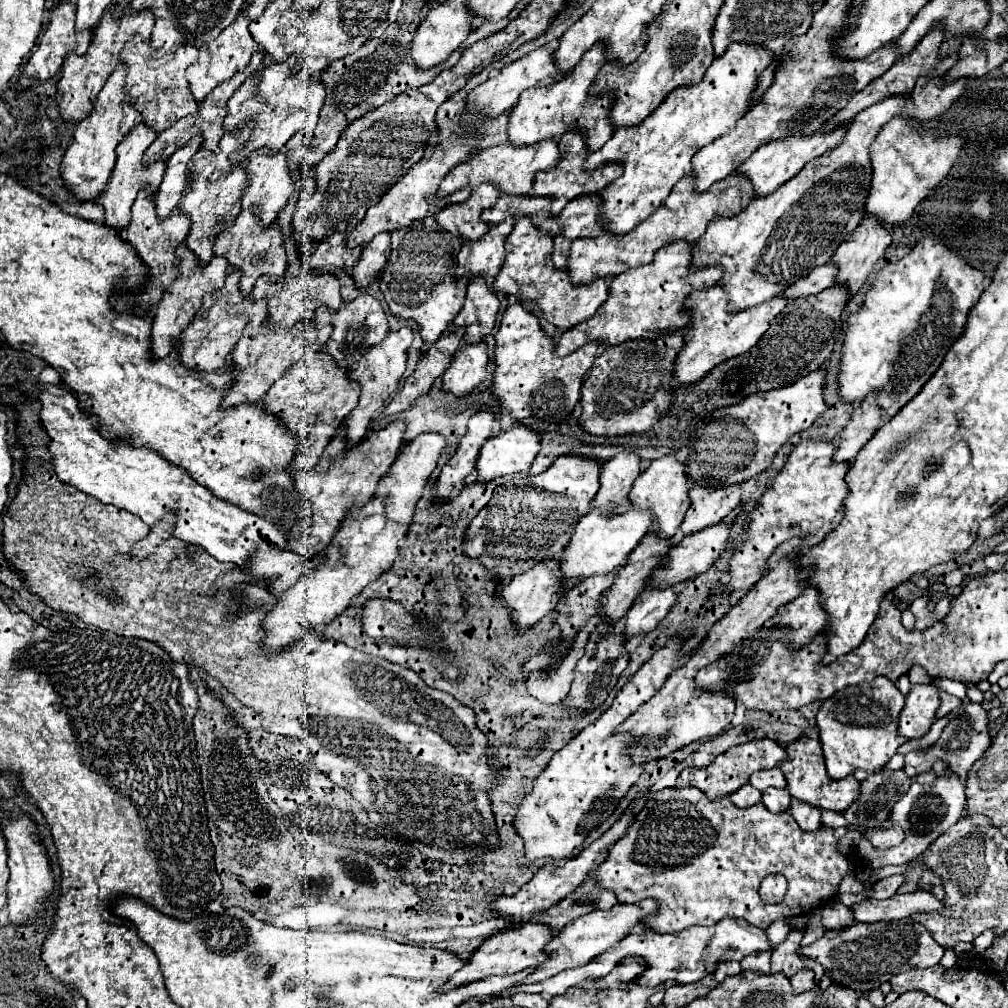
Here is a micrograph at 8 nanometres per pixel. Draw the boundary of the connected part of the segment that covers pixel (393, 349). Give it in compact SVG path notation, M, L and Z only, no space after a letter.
M401 328L395 332L389 332L387 338L371 348L367 348L367 352L363 352L357 370L353 372L351 378L361 382L361 396L359 396L359 404L355 410L351 410L351 414L345 420L347 426L347 440L349 444L355 444L357 440L361 440L367 430L369 430L369 422L371 418L387 404L387 398L397 390L397 384L405 372L405 364L407 364L407 350L413 342L413 332L411 328Z

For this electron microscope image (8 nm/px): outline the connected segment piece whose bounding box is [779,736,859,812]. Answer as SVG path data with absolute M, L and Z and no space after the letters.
M801 736L799 740L787 744L785 752L787 752L789 758L783 760L783 764L779 764L779 768L781 768L781 772L787 778L787 790L789 790L789 794L793 798L809 802L809 804L813 804L817 808L827 808L827 810L835 810L835 812L847 810L849 804L853 800L857 800L857 796L859 796L859 782L855 780L855 776L845 776L843 780L831 780L827 776L819 740Z

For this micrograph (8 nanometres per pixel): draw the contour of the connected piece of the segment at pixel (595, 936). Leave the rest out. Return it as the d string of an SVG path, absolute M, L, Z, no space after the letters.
M647 898L647 900L641 900L639 904L615 904L611 910L595 910L595 912L589 912L585 916L579 916L577 920L569 922L549 944L547 944L547 952L549 952L549 958L547 962L543 962L529 978L527 982L541 982L545 978L551 978L567 968L577 968L577 966L585 966L587 962L595 960L597 956L601 956L603 952L611 950L619 940L623 940L631 928L637 928L639 924L645 928L645 920L647 916L653 916L657 912L657 902Z

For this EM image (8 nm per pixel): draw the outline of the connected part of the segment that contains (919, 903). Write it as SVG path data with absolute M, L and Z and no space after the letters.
M915 890L909 894L895 894L887 900L865 900L853 906L857 922L879 922L879 920L899 920L911 918L917 912L939 912L943 910L943 900L937 900L927 890Z

